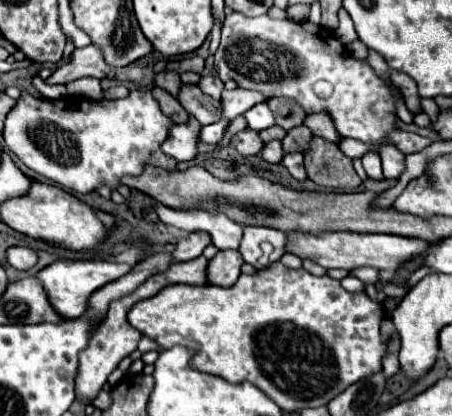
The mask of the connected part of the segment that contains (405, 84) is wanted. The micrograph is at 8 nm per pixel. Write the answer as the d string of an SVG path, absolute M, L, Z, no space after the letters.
M390 71L390 79L394 83L394 87L398 87L404 95L404 101L406 101L406 107L410 111L414 111L414 107L420 109L420 95L418 95L418 87L416 83L406 75L406 73L398 73L398 71Z

